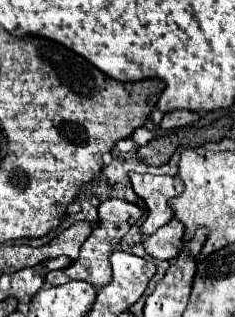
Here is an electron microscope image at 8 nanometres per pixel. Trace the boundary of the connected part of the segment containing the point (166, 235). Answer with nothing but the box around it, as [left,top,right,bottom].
[143,218,183,260]

